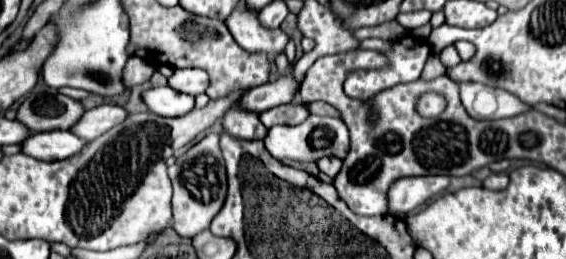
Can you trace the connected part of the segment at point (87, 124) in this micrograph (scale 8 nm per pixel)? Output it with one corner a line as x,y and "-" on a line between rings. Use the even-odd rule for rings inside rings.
104,103
100,107
88,109
82,119
78,119
78,123
74,123
74,127
70,127
70,133
74,133
76,137
84,139
84,141
92,141
98,135
106,133
110,127
122,123
122,119
126,119
128,111
124,111
120,105
112,105
112,103

